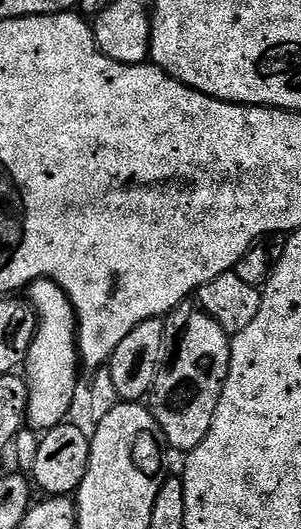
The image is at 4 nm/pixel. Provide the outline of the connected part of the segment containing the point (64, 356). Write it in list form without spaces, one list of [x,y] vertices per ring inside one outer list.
[[[36,280],[28,289],[28,303],[38,316],[38,329],[26,355],[24,379],[28,390],[26,419],[38,434],[67,419],[78,392],[78,319],[65,290],[51,280]]]

